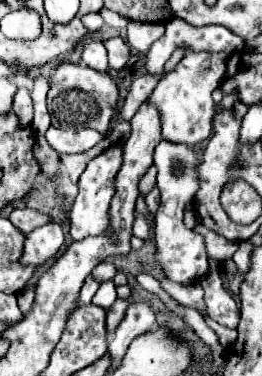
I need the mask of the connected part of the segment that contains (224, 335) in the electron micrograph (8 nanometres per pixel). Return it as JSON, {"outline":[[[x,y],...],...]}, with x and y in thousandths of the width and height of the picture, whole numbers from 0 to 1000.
{"outline":[[[771,832],[771,843],[779,843],[779,854],[786,854],[786,864],[802,870],[802,875],[817,875],[817,886],[832,891],[832,907],[855,918],[855,923],[870,923],[893,902],[901,902],[901,875],[878,886],[878,875],[863,875],[863,870],[847,870],[847,864],[832,864],[824,854],[809,854],[802,843],[786,843],[779,832]]]}

